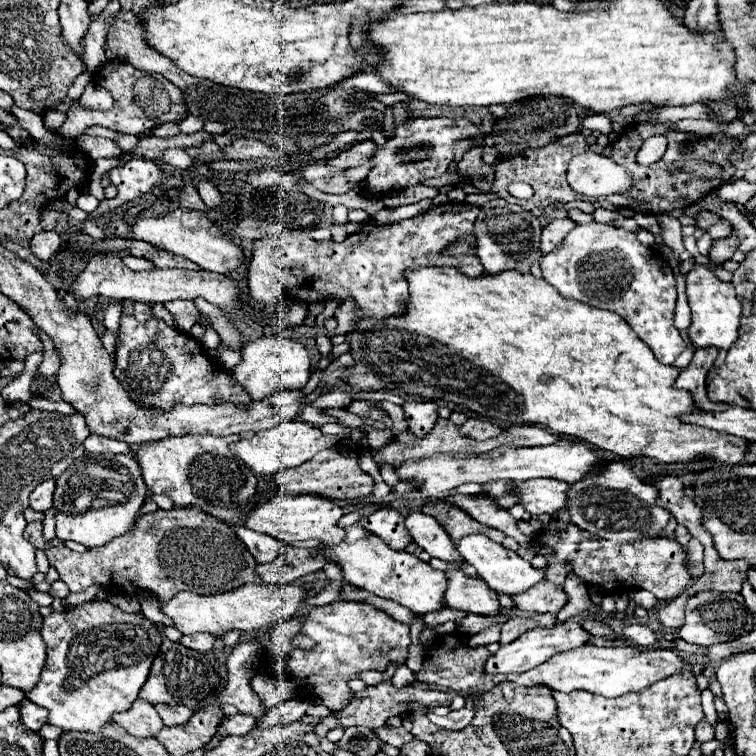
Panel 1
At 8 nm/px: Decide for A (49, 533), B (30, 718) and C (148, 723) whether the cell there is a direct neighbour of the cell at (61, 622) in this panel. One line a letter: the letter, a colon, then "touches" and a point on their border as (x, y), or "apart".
A: apart
B: touches (39, 705)
C: touches (123, 711)

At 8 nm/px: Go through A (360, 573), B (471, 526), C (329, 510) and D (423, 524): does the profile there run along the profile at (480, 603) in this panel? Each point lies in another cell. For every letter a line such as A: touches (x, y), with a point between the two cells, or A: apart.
A: touches (446, 589)
B: apart
C: apart
D: touches (468, 575)

